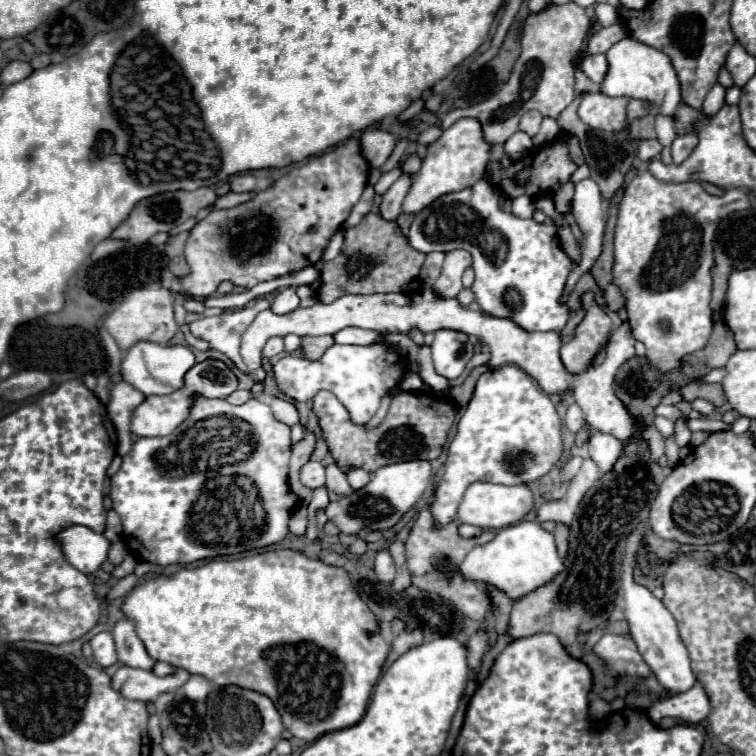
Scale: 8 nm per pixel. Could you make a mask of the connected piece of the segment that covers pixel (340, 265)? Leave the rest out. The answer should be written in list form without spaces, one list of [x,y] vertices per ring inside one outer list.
[[[378,211],[368,213],[360,225],[346,231],[340,255],[324,263],[322,283],[316,289],[318,301],[332,303],[344,295],[374,295],[374,293],[406,293],[420,289],[418,273],[426,255],[412,249],[396,221],[386,221]]]

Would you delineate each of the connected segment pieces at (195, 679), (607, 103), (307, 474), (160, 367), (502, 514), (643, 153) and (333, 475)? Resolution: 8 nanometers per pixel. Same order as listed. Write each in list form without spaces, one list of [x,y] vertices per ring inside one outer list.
[[[192,675],[184,685],[182,685],[182,693],[192,699],[192,701],[204,701],[204,697],[208,697],[212,685],[208,679],[204,679],[202,675]]]
[[[588,93],[582,97],[578,117],[592,129],[620,131],[626,121],[626,97],[608,97],[604,93]]]
[[[308,461],[300,469],[300,481],[308,489],[316,489],[324,485],[324,465],[320,461]]]
[[[152,341],[134,343],[120,365],[124,381],[134,385],[146,395],[170,395],[184,385],[184,375],[196,365],[194,351],[184,345],[160,345]]]
[[[478,481],[466,489],[458,505],[456,519],[458,523],[480,525],[482,529],[502,529],[512,523],[518,523],[532,509],[534,509],[534,497],[526,485],[496,485],[488,481]]]
[[[638,139],[638,157],[642,161],[648,161],[648,159],[654,159],[658,153],[660,153],[660,145],[656,139]]]
[[[328,465],[326,467],[326,489],[330,493],[336,493],[336,495],[352,493],[352,487],[348,485],[348,479],[338,465]]]

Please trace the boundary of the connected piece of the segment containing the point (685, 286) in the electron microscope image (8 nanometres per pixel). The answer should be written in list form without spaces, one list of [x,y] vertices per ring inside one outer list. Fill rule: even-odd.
[[[648,171],[638,173],[624,189],[618,205],[618,221],[614,229],[614,267],[612,283],[626,299],[628,323],[636,341],[644,343],[650,365],[668,373],[682,367],[682,359],[688,353],[702,349],[712,335],[712,267],[714,267],[714,233],[718,223],[734,211],[746,209],[748,195],[742,189],[728,189],[722,197],[708,195],[700,183],[664,183],[652,177]]]

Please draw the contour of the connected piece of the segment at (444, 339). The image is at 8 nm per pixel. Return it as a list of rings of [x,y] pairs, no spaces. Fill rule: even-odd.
[[[438,329],[434,333],[432,349],[432,361],[438,375],[446,379],[456,379],[462,375],[466,363],[474,355],[474,345],[470,337],[462,331],[452,329]]]

